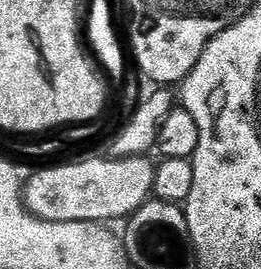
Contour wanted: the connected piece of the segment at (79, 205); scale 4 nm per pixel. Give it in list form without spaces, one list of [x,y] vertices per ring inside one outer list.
[[[127,156],[117,159],[97,159],[94,163],[86,162],[77,167],[65,167],[54,172],[39,171],[37,178],[23,185],[25,207],[32,216],[47,222],[109,222],[121,220],[138,212],[146,200],[153,196],[154,161],[145,156]]]

